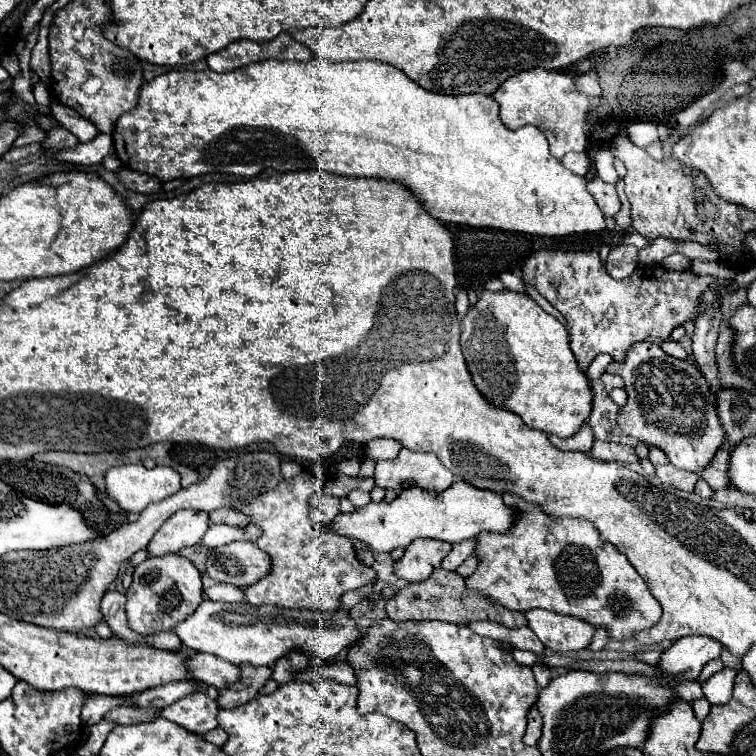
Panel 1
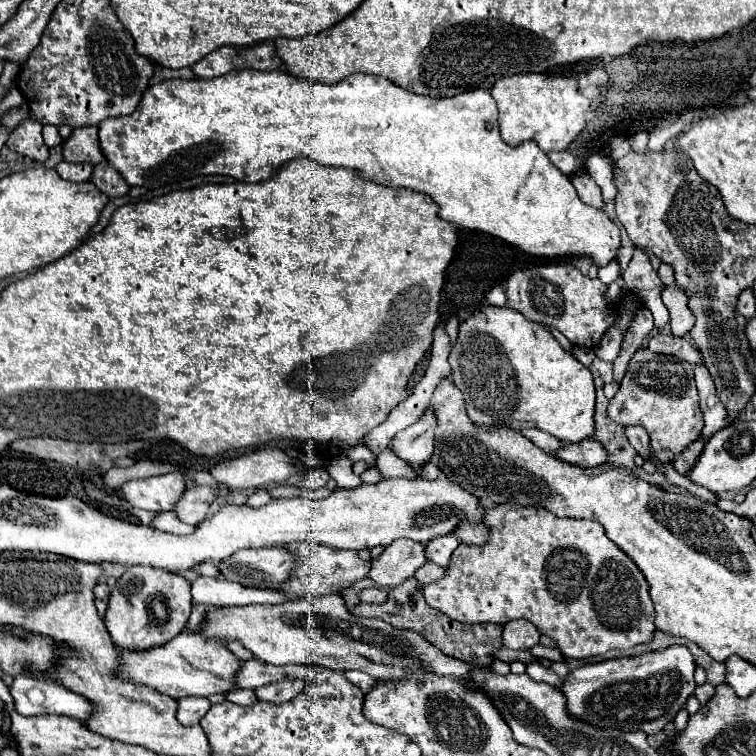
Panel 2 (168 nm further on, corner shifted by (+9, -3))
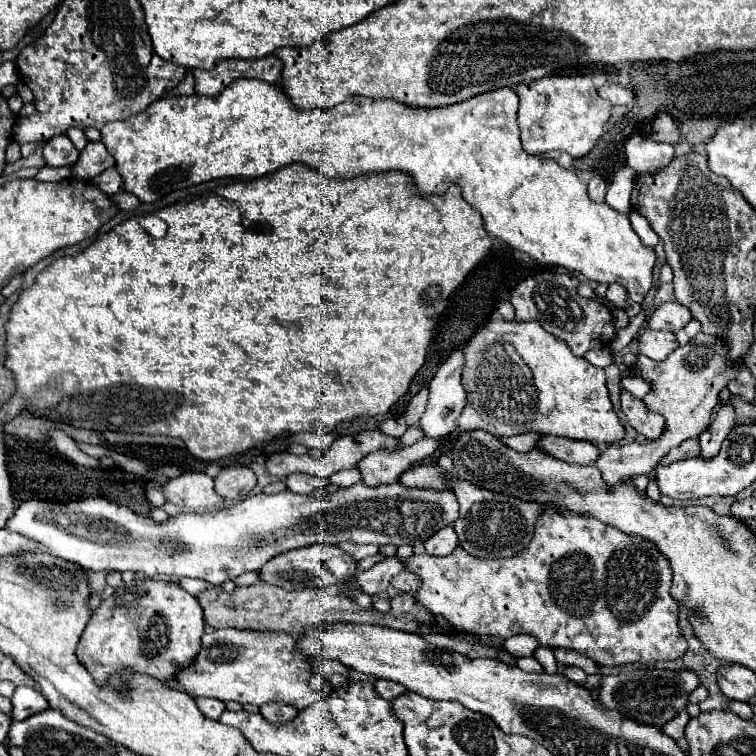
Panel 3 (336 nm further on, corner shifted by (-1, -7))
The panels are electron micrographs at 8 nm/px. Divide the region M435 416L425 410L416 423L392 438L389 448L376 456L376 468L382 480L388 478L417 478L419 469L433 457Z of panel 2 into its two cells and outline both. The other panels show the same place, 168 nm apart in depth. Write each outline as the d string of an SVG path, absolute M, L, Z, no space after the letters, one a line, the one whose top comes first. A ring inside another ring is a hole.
M425 410L416 423L400 431L392 438L389 448L401 462L420 469L433 457L435 416Z
M383 448L381 453L376 456L376 468L382 477L382 480L388 478L417 478L419 469L407 466L407 463L401 460L391 452L390 448Z

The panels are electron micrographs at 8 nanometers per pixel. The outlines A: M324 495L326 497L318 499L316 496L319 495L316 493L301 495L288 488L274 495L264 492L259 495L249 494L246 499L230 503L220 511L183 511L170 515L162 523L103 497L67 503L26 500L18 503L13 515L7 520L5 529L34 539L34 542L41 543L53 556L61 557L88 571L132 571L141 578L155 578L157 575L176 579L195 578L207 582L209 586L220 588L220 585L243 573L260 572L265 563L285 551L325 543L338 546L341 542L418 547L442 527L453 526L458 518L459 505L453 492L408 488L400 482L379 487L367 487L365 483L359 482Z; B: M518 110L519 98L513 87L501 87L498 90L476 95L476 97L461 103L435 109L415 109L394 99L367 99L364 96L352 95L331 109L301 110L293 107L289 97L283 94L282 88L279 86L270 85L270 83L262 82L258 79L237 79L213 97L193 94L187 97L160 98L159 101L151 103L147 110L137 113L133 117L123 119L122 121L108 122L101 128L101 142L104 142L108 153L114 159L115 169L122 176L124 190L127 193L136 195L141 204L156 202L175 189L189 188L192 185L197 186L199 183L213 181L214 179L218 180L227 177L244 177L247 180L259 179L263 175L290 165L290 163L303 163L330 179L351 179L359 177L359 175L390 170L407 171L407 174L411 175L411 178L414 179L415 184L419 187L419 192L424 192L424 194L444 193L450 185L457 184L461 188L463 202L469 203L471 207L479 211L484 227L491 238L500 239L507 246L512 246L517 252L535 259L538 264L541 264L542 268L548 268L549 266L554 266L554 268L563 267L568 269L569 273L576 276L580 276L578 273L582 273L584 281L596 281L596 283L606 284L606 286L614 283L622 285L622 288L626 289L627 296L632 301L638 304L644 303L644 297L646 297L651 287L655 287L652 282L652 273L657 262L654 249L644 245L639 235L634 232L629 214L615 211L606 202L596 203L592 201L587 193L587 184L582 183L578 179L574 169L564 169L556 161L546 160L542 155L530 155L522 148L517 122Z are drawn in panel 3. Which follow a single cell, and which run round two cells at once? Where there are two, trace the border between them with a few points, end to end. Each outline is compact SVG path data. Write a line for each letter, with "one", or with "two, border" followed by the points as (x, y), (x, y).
A: one
B: one

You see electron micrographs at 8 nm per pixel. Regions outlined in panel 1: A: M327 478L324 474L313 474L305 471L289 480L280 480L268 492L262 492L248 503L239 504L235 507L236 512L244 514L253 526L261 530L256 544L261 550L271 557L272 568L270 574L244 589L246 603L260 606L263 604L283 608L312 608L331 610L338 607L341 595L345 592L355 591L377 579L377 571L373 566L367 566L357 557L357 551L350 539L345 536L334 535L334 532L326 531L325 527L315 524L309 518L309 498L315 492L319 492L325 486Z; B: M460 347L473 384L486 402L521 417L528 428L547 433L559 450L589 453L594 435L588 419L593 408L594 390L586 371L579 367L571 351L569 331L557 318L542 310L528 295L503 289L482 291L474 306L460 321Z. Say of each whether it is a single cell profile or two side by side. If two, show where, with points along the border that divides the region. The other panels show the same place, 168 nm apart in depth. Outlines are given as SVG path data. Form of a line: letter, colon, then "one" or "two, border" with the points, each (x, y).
A: one
B: two, border (586, 423), (569, 437), (559, 437), (551, 433), (548, 435)

